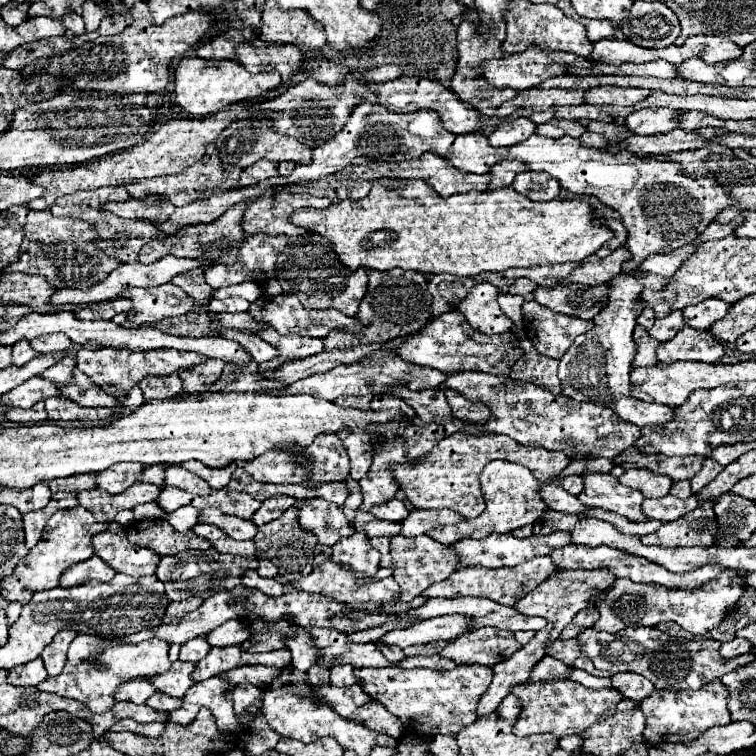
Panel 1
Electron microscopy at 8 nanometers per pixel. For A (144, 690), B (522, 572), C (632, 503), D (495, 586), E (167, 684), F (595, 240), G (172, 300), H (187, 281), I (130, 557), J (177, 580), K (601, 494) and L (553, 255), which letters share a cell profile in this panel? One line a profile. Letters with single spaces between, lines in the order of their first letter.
A
B D
C K
E
F L
G
H
I
J

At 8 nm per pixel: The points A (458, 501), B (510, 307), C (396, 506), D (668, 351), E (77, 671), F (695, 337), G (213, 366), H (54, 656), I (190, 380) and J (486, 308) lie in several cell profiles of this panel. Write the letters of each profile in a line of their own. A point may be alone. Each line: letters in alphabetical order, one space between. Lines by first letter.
A
B
C
D F
E
G I
H
J

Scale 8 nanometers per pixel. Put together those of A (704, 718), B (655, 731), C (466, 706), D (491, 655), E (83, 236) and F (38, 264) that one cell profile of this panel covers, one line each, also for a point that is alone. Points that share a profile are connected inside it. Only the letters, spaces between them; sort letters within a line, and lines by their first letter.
A B
C
D
E F

